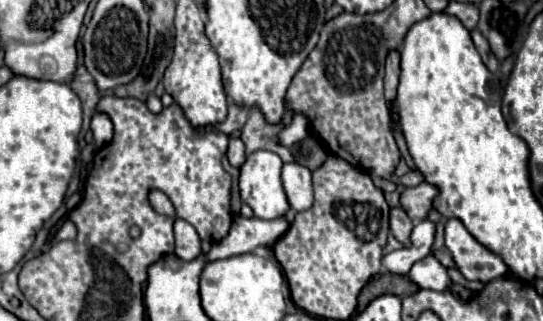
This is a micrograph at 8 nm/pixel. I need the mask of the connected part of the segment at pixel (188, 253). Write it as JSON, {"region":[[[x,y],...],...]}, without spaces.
{"region":[[[176,219],[174,235],[176,235],[176,255],[182,261],[192,261],[192,259],[200,257],[200,237],[188,221]]]}

